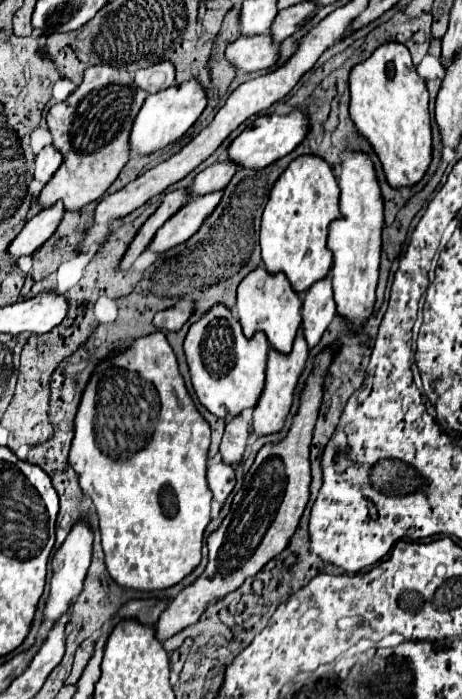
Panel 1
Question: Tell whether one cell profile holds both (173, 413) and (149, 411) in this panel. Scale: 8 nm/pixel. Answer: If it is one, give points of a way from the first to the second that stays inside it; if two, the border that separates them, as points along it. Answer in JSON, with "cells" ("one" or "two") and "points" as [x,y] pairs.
{"cells":"one","points":[[160,418]]}

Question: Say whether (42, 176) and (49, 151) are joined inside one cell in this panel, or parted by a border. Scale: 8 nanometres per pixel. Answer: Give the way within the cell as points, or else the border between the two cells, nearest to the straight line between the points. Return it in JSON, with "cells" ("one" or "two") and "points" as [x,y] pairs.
{"cells":"one","points":[[50,164]]}

